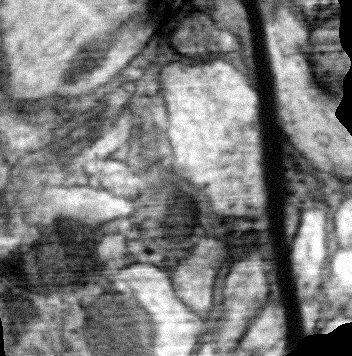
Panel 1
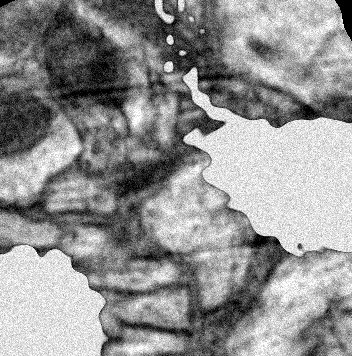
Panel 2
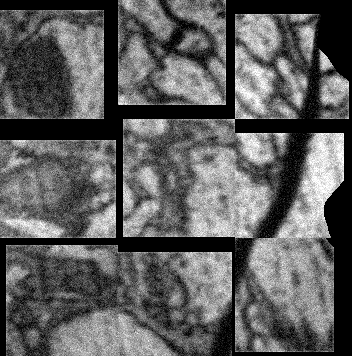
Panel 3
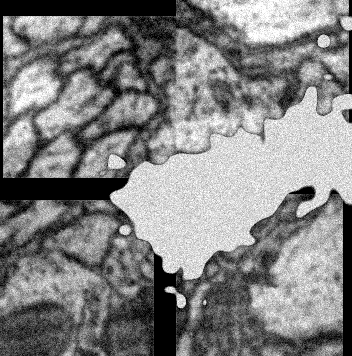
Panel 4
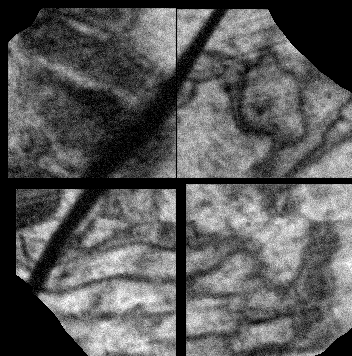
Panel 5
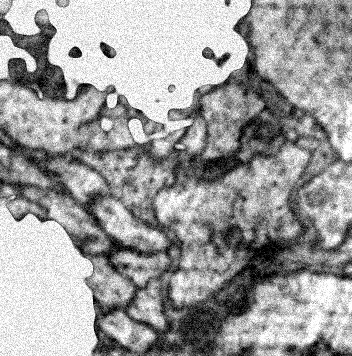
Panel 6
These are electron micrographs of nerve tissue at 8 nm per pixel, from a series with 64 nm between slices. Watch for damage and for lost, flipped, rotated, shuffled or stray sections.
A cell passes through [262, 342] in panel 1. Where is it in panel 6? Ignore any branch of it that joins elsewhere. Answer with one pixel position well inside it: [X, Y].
[75, 224]

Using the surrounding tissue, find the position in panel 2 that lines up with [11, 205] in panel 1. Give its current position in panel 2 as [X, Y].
[117, 8]

